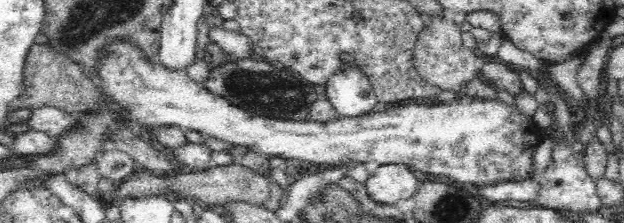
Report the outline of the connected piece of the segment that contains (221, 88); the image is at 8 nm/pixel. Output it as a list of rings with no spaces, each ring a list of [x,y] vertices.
[[[252,55],[245,58],[224,57],[222,63],[209,69],[204,86],[212,93],[226,99],[246,111],[265,118],[304,120],[310,105],[317,101],[312,87],[302,83],[290,69],[266,60],[266,57]]]

